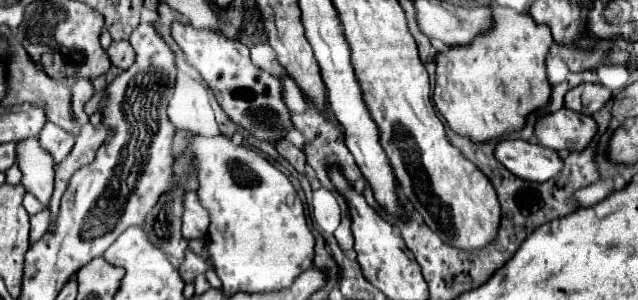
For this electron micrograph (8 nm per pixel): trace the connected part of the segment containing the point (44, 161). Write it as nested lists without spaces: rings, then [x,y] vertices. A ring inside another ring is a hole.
[[[37,137],[17,143],[17,165],[23,173],[23,187],[49,207],[55,181],[55,161],[49,151],[43,151]]]

